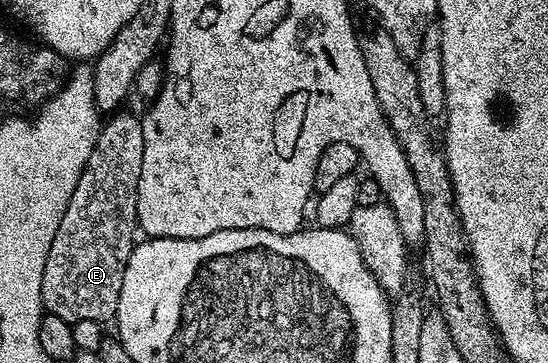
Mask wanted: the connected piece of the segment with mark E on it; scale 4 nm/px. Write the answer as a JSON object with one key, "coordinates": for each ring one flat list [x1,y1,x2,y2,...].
{"coordinates":[[113,114,109,118,113,119,101,126,90,161,86,163,86,169,78,179,78,185,74,187,72,199,66,205,66,213,62,213,58,233,54,233,54,241,50,241,50,253,46,253,46,269,42,269,42,301,45,312,54,317,62,317,71,324,78,321,104,323,115,316,118,297,122,293,122,277,138,239,136,202,144,152,142,119,139,114,120,114]]}

